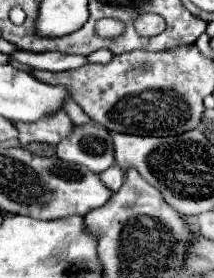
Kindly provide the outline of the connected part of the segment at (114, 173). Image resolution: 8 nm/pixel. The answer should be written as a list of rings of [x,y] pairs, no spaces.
[[[113,165],[101,173],[101,179],[103,179],[103,183],[107,183],[107,187],[111,187],[111,191],[119,191],[119,187],[125,181],[125,171],[121,167]]]

